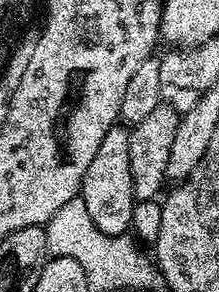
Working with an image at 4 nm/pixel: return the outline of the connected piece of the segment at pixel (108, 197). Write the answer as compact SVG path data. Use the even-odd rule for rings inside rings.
M114 125L103 137L87 173L83 173L79 198L87 205L87 215L103 233L108 235L126 234L133 226L133 205L138 202L133 188L131 173L131 145L129 144L130 128L125 125Z

